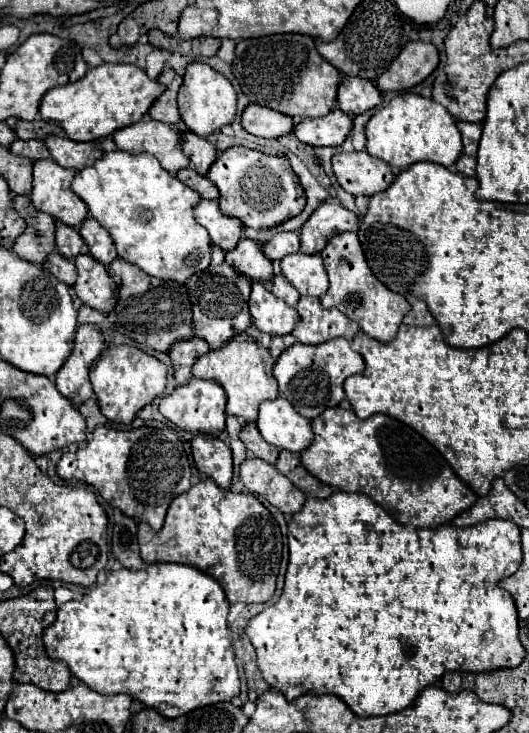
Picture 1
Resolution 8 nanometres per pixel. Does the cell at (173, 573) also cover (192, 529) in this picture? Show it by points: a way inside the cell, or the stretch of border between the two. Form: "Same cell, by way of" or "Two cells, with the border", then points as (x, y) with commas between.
Two cells, with the border (146, 564), (171, 562), (193, 566), (200, 572), (208, 574), (208, 576), (211, 576), (222, 585), (230, 604)

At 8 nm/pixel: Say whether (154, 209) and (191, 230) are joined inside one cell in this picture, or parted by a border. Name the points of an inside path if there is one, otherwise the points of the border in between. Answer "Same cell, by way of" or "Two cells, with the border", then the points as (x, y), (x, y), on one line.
Same cell, by way of (170, 222)

